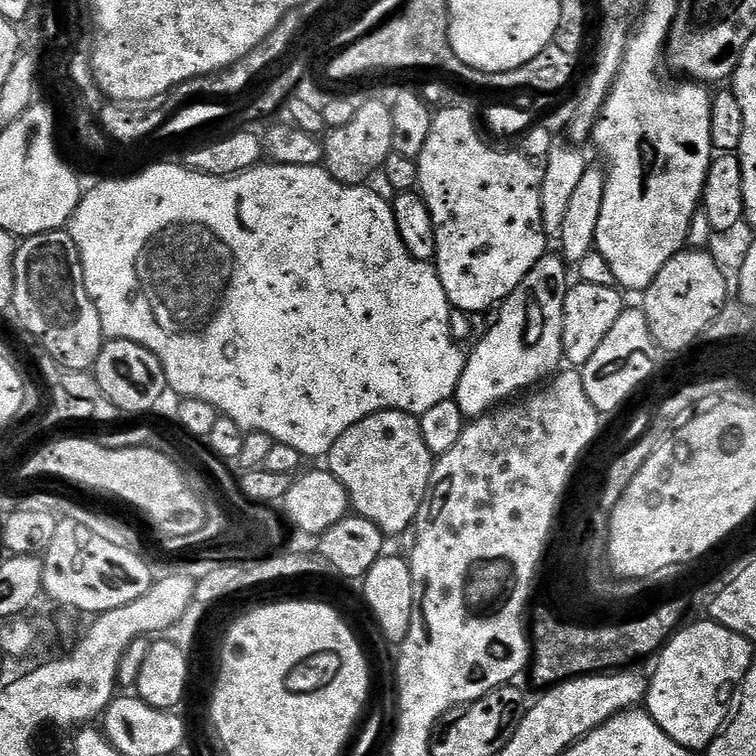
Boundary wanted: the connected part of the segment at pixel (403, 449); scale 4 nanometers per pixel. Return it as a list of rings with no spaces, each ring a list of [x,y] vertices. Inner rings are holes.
[[[398,410],[375,412],[370,414],[370,418],[362,418],[362,422],[354,422],[354,426],[350,426],[350,430],[334,442],[326,457],[327,471],[332,472],[342,486],[346,486],[351,511],[374,522],[374,526],[378,526],[378,530],[388,538],[400,536],[415,525],[416,516],[422,510],[422,502],[428,493],[433,467],[434,457],[422,438],[419,419]]]

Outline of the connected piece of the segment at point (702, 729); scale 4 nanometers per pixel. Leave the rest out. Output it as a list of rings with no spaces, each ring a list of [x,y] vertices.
[[[711,618],[703,619],[697,624],[685,623],[660,649],[654,660],[656,669],[648,676],[646,697],[650,718],[654,718],[678,746],[686,746],[694,754],[703,753],[724,731],[738,689],[754,662],[753,641],[715,624]]]

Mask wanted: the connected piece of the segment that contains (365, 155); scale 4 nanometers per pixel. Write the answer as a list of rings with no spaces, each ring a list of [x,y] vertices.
[[[365,99],[363,106],[346,122],[346,126],[331,129],[323,137],[324,159],[322,166],[338,182],[367,185],[372,175],[383,169],[386,158],[391,156],[394,142],[394,118],[391,107],[380,100]]]

